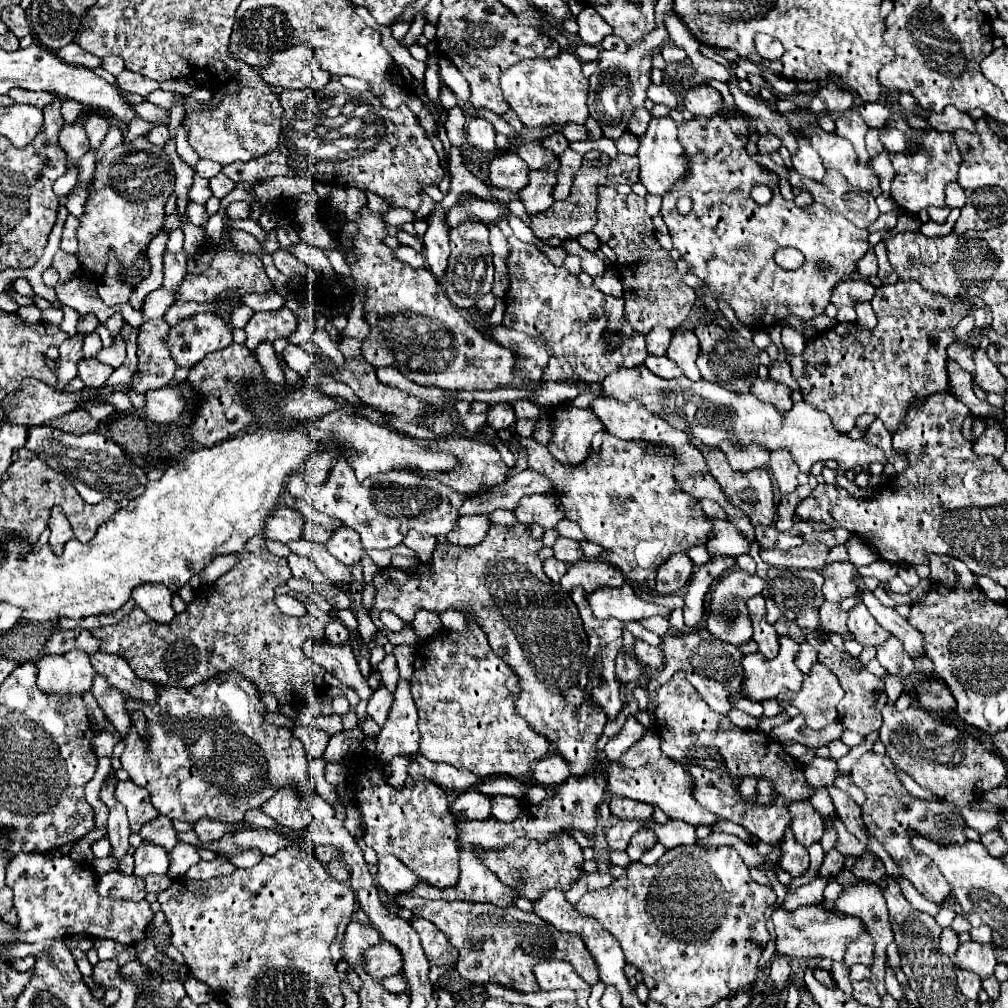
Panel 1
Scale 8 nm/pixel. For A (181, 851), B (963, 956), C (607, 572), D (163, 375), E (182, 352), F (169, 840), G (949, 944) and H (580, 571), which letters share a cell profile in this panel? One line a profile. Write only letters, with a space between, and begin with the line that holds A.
A
B
C H
D
E
F
G

